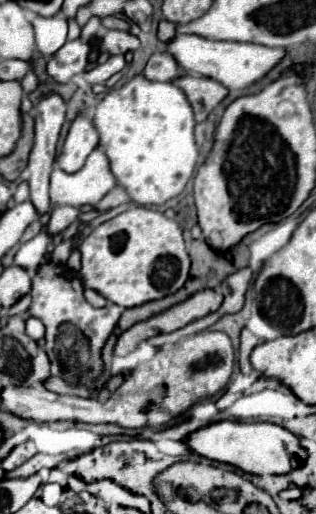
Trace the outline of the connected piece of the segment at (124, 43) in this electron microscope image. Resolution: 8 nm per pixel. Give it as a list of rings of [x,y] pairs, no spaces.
[[[108,31],[106,35],[94,37],[94,39],[98,39],[98,51],[110,53],[110,55],[116,55],[116,53],[124,55],[126,51],[134,51],[140,47],[138,37],[134,37],[126,31]]]

